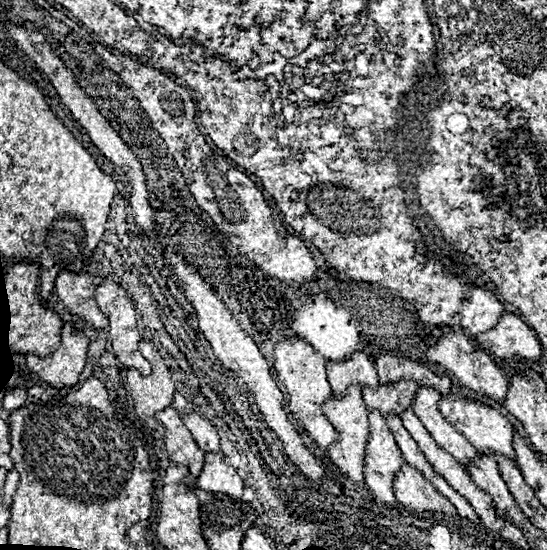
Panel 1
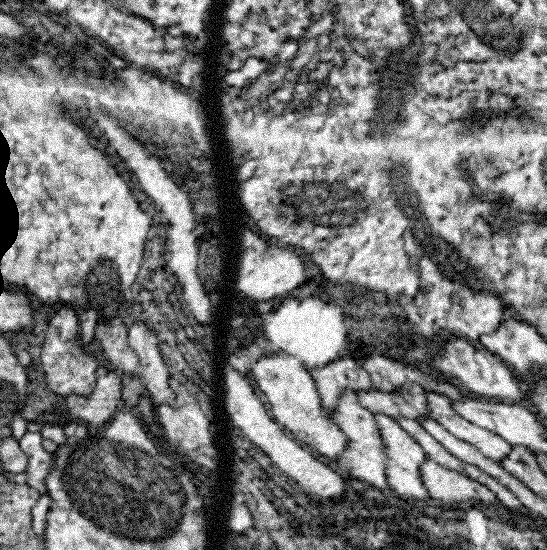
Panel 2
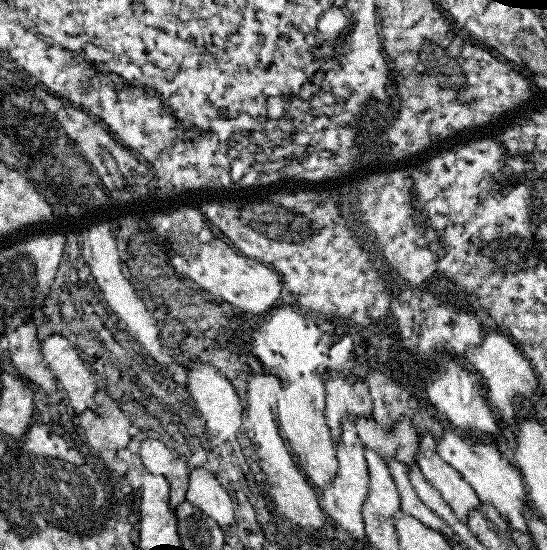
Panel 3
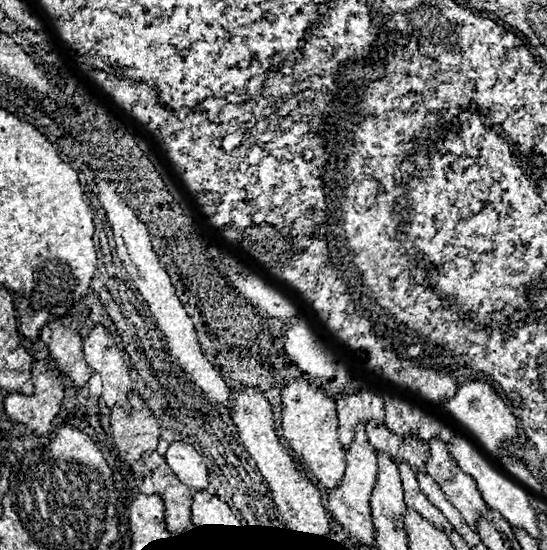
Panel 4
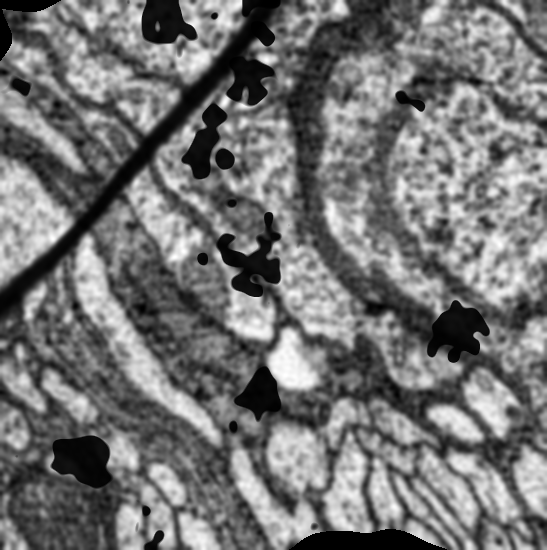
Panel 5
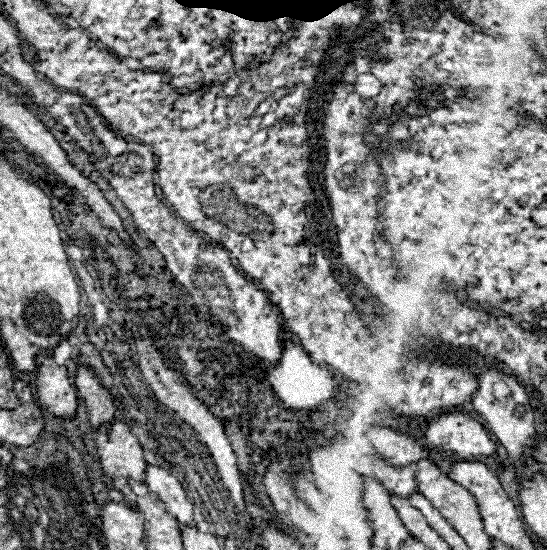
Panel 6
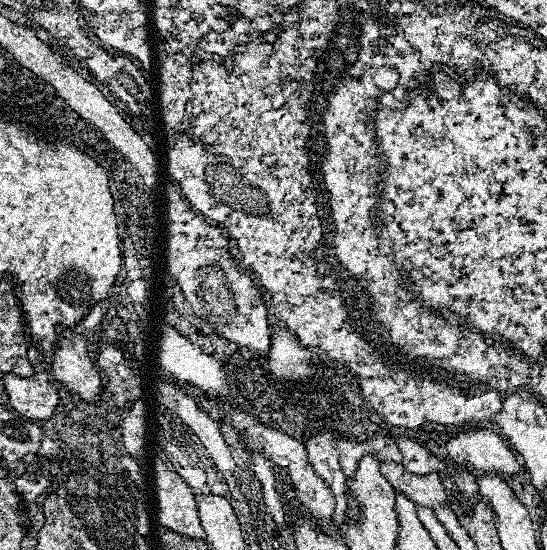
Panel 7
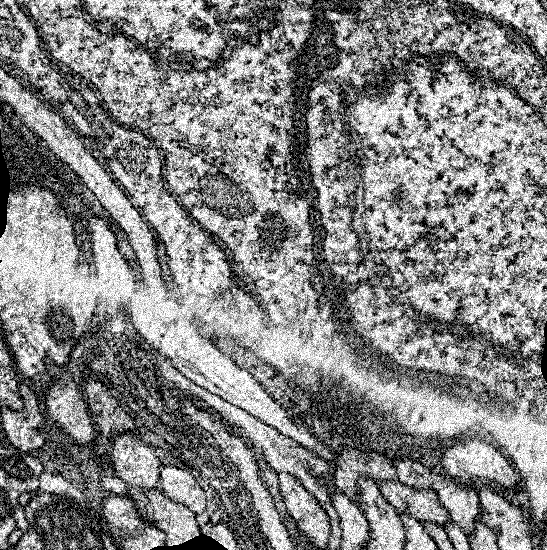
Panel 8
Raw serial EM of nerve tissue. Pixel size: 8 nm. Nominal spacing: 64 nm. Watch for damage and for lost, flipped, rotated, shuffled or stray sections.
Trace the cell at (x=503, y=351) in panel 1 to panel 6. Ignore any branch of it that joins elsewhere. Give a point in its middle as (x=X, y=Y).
(x=499, y=398)

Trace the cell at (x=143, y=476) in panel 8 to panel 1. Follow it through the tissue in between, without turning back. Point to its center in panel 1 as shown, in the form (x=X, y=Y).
(x=152, y=393)

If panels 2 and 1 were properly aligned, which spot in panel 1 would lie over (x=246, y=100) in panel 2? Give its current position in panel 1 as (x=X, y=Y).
(x=272, y=87)

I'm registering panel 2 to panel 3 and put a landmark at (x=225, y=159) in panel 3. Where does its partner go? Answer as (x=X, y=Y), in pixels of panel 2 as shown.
(x=236, y=100)

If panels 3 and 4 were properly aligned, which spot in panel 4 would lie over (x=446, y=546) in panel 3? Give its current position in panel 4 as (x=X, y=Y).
(x=444, y=538)

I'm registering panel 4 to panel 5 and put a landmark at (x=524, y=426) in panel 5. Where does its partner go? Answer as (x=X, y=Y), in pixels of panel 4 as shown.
(x=520, y=452)

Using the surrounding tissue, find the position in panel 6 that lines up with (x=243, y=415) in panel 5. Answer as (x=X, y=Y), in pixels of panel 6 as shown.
(x=244, y=422)

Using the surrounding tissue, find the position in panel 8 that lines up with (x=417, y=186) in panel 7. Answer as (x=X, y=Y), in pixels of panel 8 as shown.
(x=404, y=184)

